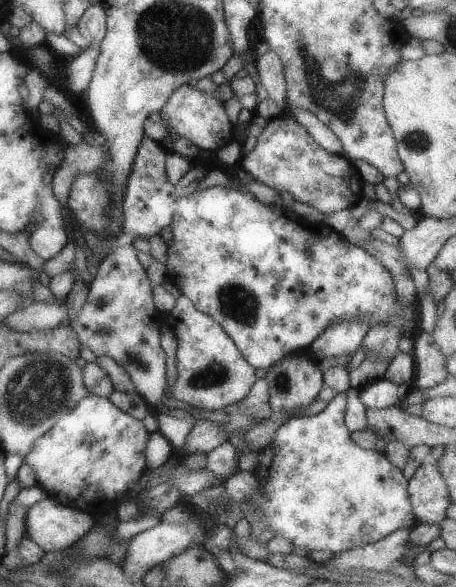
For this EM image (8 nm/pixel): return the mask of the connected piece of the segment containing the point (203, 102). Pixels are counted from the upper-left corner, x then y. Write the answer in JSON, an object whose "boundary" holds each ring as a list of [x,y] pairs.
{"boundary":[[[183,84],[175,88],[165,106],[159,110],[159,117],[163,121],[163,126],[167,128],[168,137],[166,140],[172,142],[175,136],[185,138],[198,150],[207,150],[209,153],[217,151],[229,142],[235,141],[233,137],[233,125],[229,122],[222,102],[210,93],[199,92],[191,84]]]}

